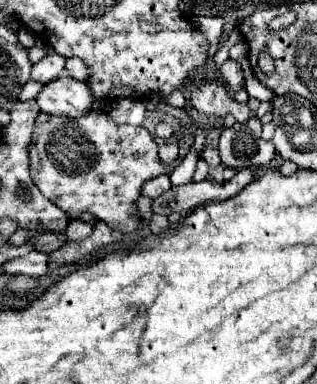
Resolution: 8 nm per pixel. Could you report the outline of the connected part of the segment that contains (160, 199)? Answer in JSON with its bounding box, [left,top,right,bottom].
[153,170,253,216]

